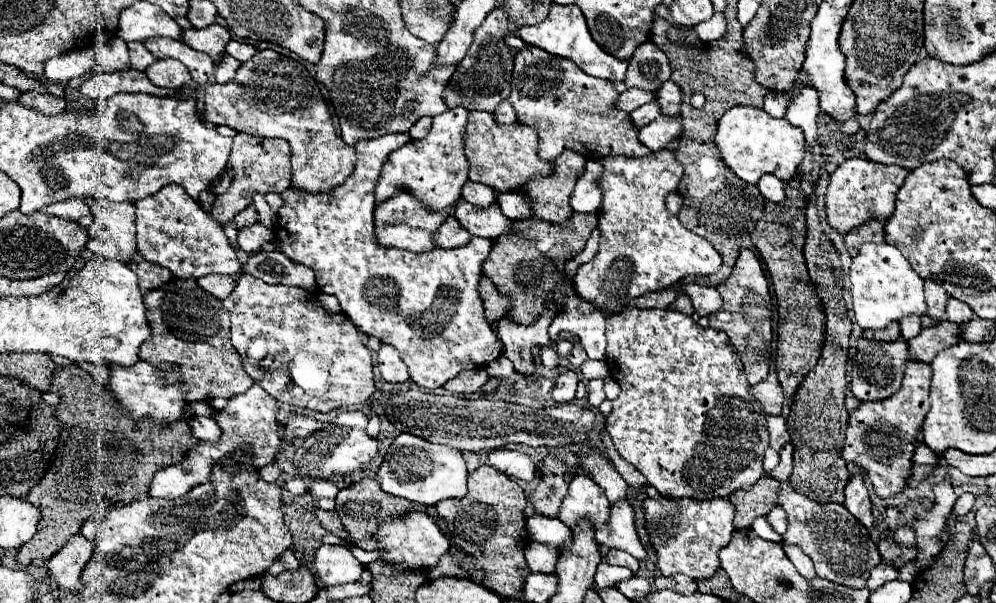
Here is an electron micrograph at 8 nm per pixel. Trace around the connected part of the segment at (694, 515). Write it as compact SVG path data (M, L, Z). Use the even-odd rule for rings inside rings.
M647 498L643 502L651 544L657 550L657 566L663 576L685 574L693 580L711 578L721 566L717 552L729 544L733 534L735 506L727 498L691 500L691 498Z

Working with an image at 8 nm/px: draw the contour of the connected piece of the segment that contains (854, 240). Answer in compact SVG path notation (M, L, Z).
M865 222L863 226L857 226L851 230L851 234L845 236L845 246L851 256L855 256L865 242L875 242L875 244L885 244L885 230L883 222Z

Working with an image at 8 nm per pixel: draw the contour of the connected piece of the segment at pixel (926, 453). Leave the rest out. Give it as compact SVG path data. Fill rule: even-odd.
M919 442L917 448L915 448L915 454L913 454L913 460L917 464L929 464L929 466L935 466L939 460L937 460L937 454L933 450L929 450L929 446L925 442Z

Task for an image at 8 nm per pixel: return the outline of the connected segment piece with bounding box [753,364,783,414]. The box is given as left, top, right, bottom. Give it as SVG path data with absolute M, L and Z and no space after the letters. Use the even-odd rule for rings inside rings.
M771 364L771 374L767 380L763 380L757 390L753 388L753 396L763 404L765 414L781 414L783 408L783 390L777 380L777 370ZM763 386L763 388L761 388Z

